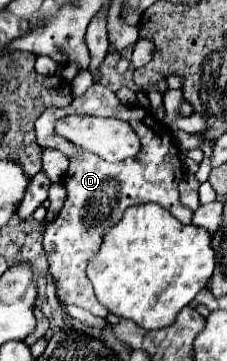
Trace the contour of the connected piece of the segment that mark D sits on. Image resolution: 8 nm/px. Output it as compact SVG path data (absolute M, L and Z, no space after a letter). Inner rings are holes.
M93 84L81 98L75 98L67 108L47 108L35 122L37 144L43 148L57 148L69 158L69 170L63 178L63 186L67 190L67 200L61 214L45 226L43 232L43 250L49 262L49 272L57 284L57 294L61 302L75 304L79 308L89 310L95 316L107 318L107 308L103 308L95 294L93 284L89 282L85 270L103 244L103 236L109 228L119 224L123 212L129 206L153 202L161 208L169 210L181 224L191 224L193 212L179 202L179 182L183 178L183 162L179 148L173 142L173 134L159 122L147 108L129 106L117 100L117 96L101 84ZM77 114L82 116L113 117L125 120L141 138L141 150L137 156L127 158L123 162L105 162L103 158L85 152L83 148L67 142L65 138L55 134L55 122L62 117Z

